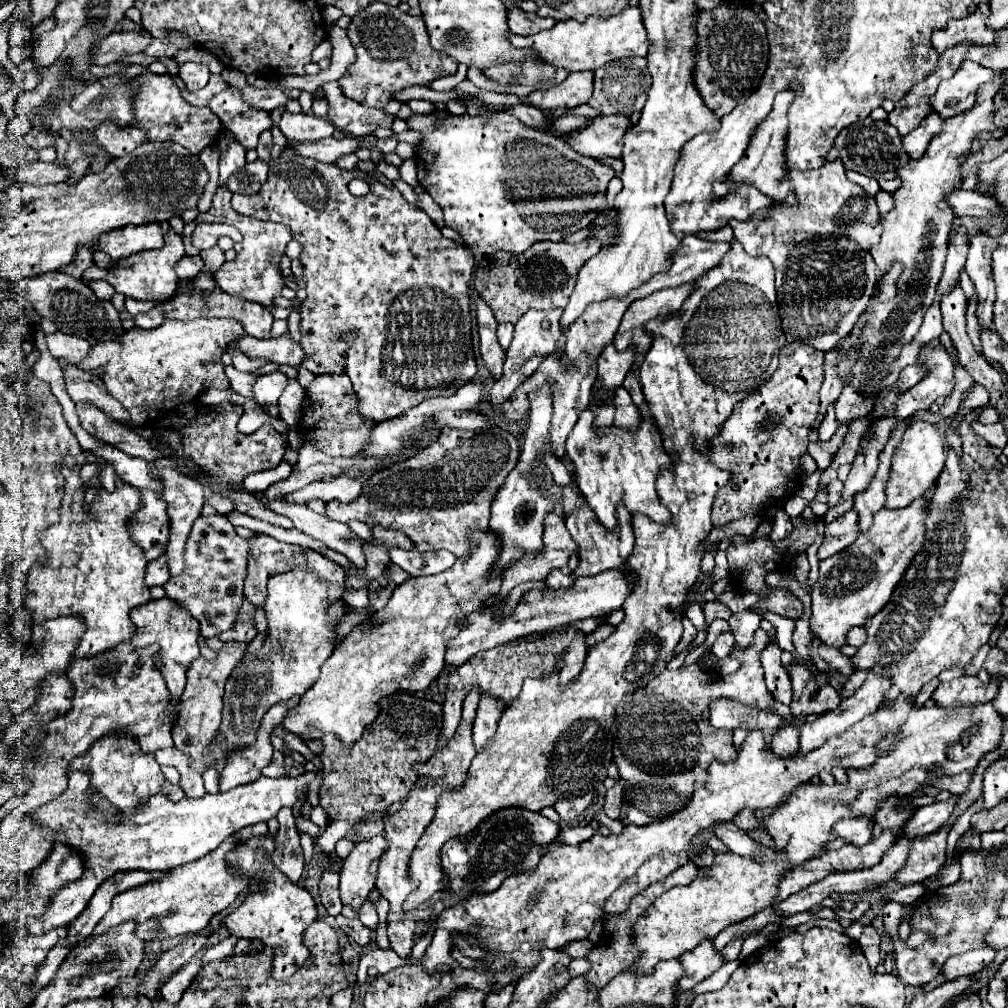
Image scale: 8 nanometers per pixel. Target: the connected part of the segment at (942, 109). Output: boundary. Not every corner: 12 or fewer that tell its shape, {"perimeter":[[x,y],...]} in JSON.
{"perimeter":[[964,60],[930,96],[932,110],[950,118],[972,108],[978,86],[1000,72]]}

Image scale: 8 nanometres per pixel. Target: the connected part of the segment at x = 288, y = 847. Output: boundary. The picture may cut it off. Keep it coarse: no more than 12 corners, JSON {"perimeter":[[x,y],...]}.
{"perimeter":[[290,808],[276,818],[274,866],[292,882],[304,870],[300,836]]}

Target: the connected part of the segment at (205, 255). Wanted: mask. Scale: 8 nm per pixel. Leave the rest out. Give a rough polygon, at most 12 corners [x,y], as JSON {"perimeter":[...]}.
{"perimeter":[[218,246],[202,250],[202,272],[214,274],[224,262]]}

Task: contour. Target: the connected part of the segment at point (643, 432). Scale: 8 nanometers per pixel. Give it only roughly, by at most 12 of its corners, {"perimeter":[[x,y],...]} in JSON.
{"perimeter":[[582,410],[566,454],[598,520],[616,504],[670,522],[654,480],[670,458],[648,412],[636,430]]}

